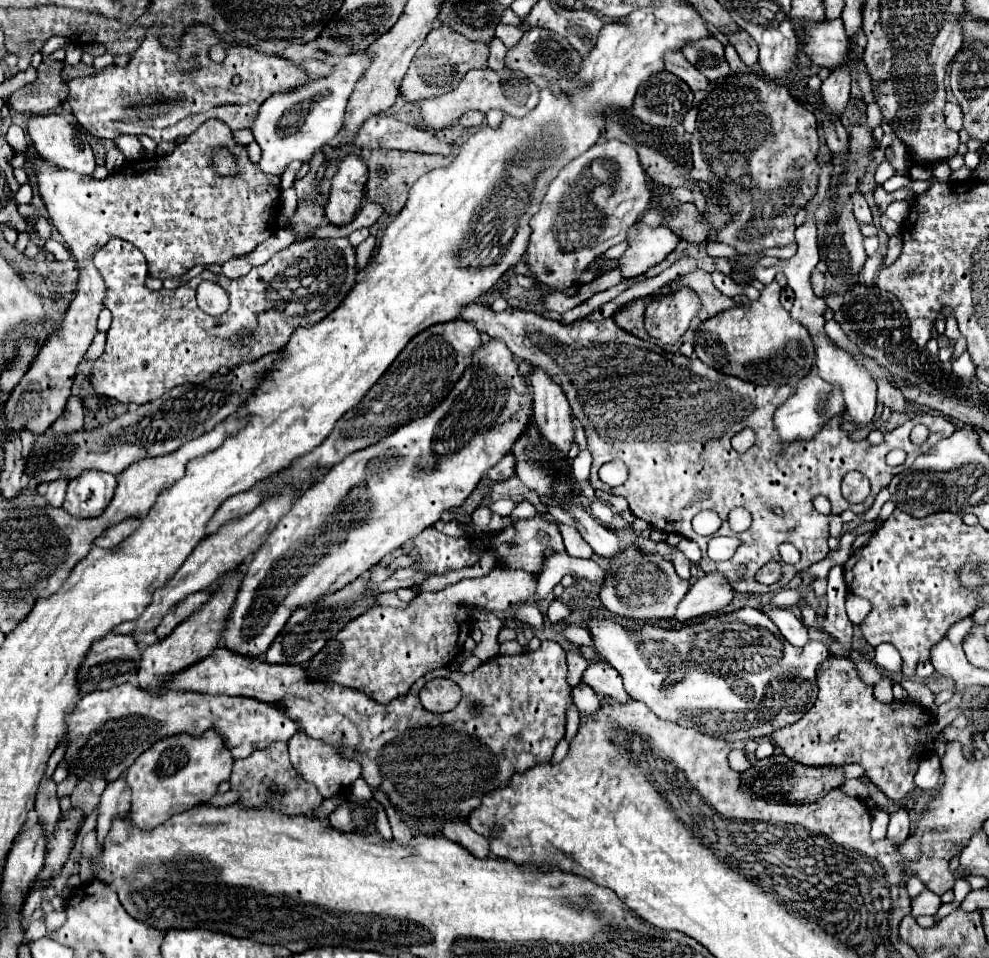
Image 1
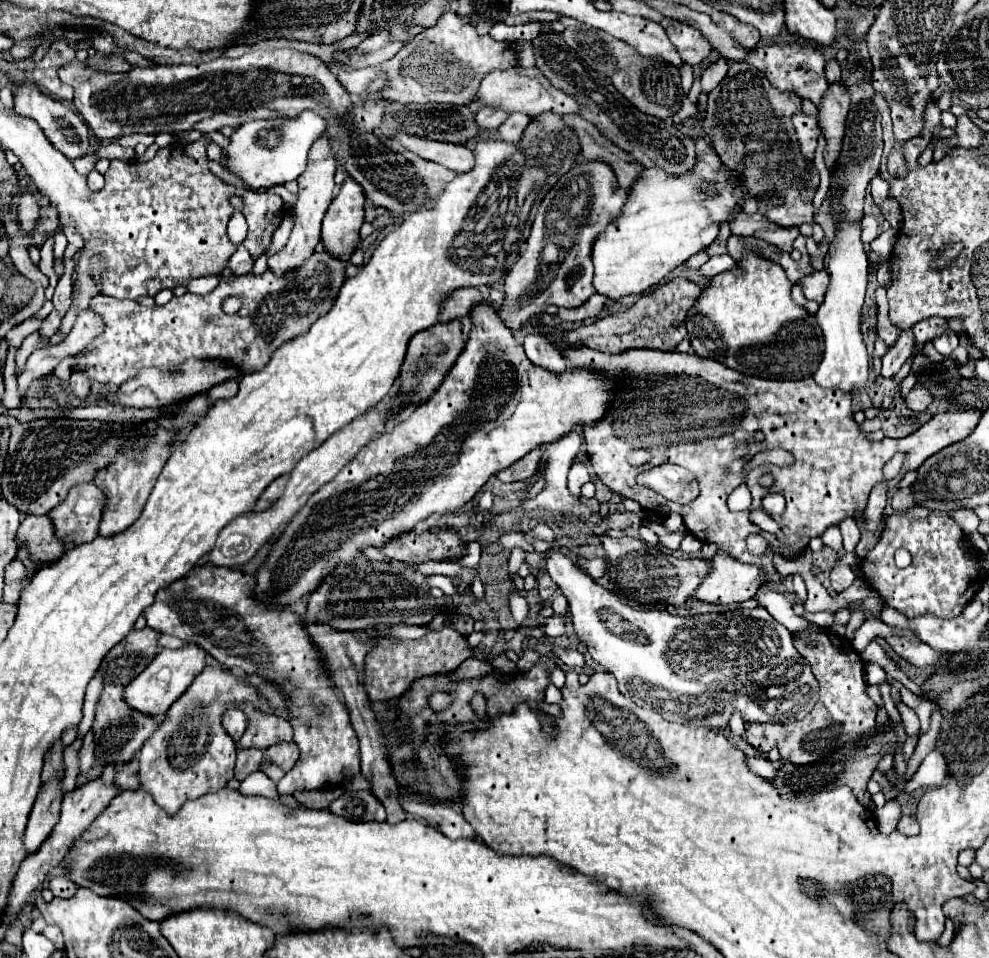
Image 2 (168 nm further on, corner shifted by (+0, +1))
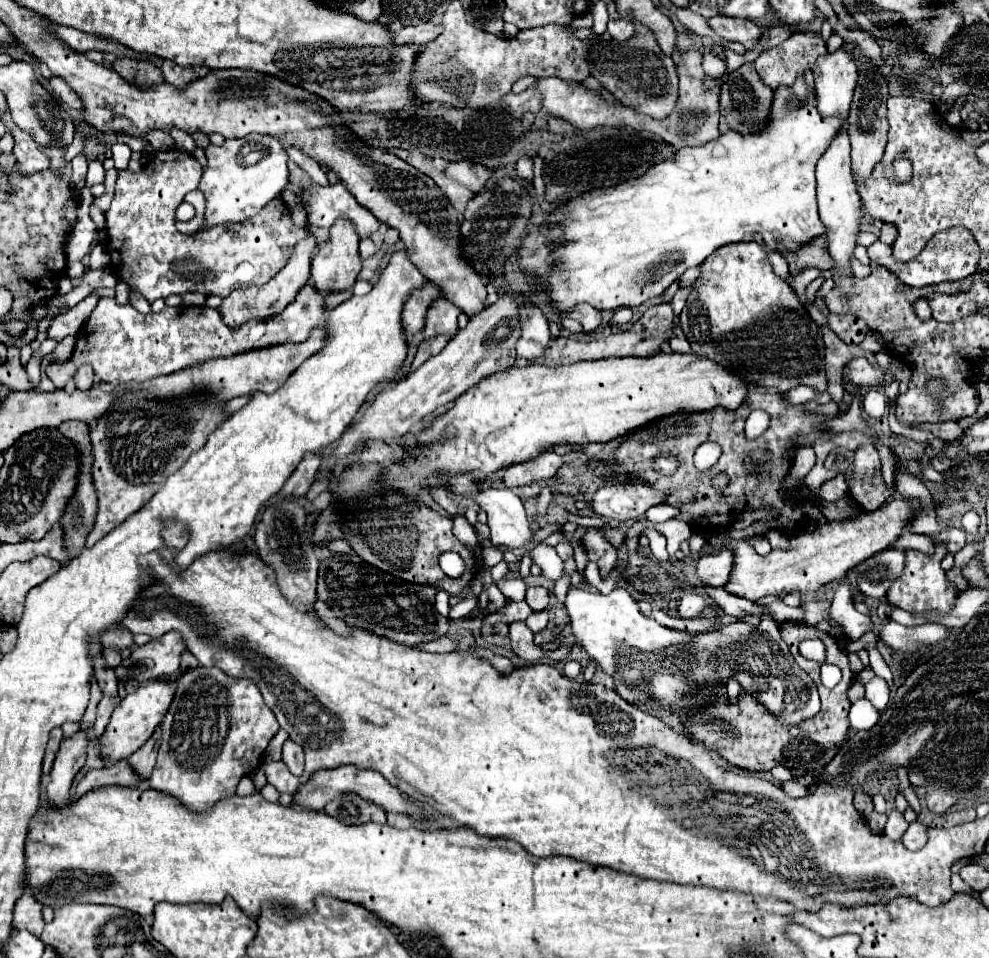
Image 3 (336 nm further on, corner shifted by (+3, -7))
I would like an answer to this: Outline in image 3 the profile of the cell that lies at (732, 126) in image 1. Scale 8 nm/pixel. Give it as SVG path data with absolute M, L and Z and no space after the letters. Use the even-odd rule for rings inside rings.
M752 62L742 64L738 70L730 72L726 76L726 82L722 84L722 94L720 94L720 104L722 104L720 132L738 130L742 134L750 134L762 130L766 126L766 116L772 106L772 94L774 94L772 88L760 80Z

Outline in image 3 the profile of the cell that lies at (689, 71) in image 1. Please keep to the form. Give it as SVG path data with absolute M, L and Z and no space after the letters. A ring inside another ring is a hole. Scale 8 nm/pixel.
M610 20L608 22L608 32L614 40L628 40L634 36L634 24L630 20Z

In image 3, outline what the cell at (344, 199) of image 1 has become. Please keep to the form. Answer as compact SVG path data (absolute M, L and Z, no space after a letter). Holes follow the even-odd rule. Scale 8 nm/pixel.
M338 220L330 228L330 238L326 240L324 246L318 248L314 260L312 260L312 272L310 272L310 286L314 286L316 292L340 292L340 290L350 290L354 282L358 280L358 274L362 270L362 262L358 256L358 234L348 220Z

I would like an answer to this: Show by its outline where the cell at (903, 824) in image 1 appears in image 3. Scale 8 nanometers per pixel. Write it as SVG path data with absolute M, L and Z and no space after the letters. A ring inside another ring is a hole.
M912 822L910 826L908 826L908 830L906 830L906 834L902 836L902 842L904 842L904 846L908 848L908 850L918 850L918 848L922 848L924 844L926 844L926 840L928 840L928 836L926 836L926 826L922 824L922 822Z

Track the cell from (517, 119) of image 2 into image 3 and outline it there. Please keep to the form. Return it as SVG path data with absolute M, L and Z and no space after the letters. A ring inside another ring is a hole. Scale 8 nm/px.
M528 156L520 158L520 160L516 162L516 172L518 172L518 178L520 178L520 180L524 180L524 182L532 182L532 178L534 178L532 160L530 160Z

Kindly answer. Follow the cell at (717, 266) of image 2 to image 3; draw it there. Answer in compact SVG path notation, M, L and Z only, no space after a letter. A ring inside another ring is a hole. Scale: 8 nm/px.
M680 288L680 290L674 294L674 298L672 298L672 310L674 310L674 316L678 316L678 314L682 312L682 308L684 308L684 304L686 304L686 298L688 298L690 292L692 292L690 288Z

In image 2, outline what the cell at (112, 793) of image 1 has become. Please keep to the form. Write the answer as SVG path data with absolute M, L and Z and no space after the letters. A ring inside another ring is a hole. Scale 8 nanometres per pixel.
M135 756L129 764L125 764L125 766L115 774L113 784L115 784L119 790L137 790L137 788L139 788L137 768L139 768L139 762L137 762L137 756Z

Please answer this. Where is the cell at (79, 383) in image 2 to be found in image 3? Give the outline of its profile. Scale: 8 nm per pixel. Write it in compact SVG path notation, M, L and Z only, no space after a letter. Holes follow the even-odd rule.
M90 364L80 366L78 372L76 372L76 376L74 376L76 388L78 388L78 390L88 390L88 388L92 388L92 384L94 384L92 378L94 378L94 370L90 368Z

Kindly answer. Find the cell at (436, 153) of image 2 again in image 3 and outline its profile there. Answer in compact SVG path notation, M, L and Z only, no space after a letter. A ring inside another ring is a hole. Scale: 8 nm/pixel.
M468 160L450 162L446 168L446 176L470 188L474 194L478 194L482 188L486 188L486 184L492 182L492 172L486 166L474 164Z

